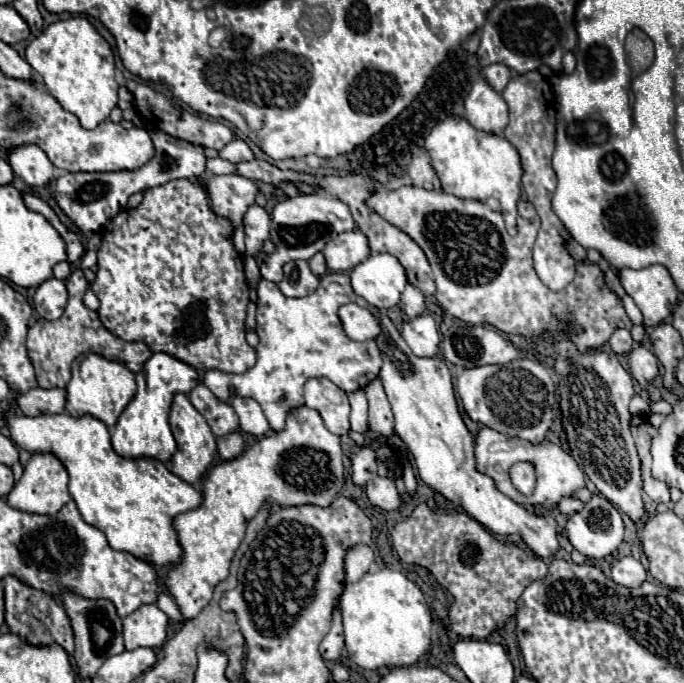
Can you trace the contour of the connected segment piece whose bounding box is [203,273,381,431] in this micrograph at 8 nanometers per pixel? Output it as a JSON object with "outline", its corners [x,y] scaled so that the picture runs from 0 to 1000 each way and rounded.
{"outline":[[[478,400],[461,429],[425,438],[417,435],[408,420],[396,411],[382,408],[376,420],[376,531],[355,549],[338,549],[326,543],[303,543],[297,561],[323,584],[335,587],[341,578],[355,578],[373,584],[396,622],[399,631],[417,625],[423,602],[440,596],[443,561],[452,552],[478,552],[501,572],[531,570],[539,558],[554,549],[557,526],[554,511],[545,499],[513,499],[501,490],[496,479],[496,464],[490,455],[501,444],[513,444],[513,411],[504,400]]]}

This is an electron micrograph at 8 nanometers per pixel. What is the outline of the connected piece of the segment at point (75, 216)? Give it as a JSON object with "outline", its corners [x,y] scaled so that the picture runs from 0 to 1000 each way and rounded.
{"outline":[[[221,192],[227,224],[224,230],[197,250],[156,250],[156,253],[95,253],[83,262],[80,291],[89,309],[118,335],[145,338],[154,332],[174,309],[183,306],[186,291],[194,283],[241,271],[253,262],[282,262],[300,256],[300,224],[297,215],[279,212],[273,206],[241,198],[238,192]]]}

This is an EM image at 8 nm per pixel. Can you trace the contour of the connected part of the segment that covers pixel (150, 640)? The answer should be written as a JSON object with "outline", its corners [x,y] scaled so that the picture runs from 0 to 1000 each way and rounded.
{"outline":[[[206,886],[180,906],[183,950],[235,947],[244,936],[247,903],[230,886]]]}

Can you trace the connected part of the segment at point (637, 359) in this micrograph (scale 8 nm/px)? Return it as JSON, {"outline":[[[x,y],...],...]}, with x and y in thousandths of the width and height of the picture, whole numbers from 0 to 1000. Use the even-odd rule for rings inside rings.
{"outline":[[[928,505],[928,511],[920,517],[920,545],[937,564],[949,561],[963,548],[962,526],[946,508]]]}

